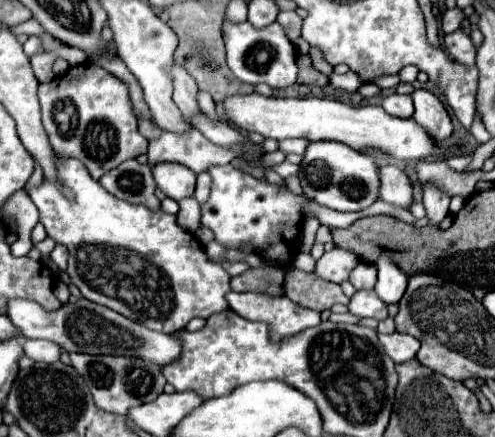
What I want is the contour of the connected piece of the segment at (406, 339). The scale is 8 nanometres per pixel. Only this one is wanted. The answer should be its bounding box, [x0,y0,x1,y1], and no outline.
[378,333,420,363]

